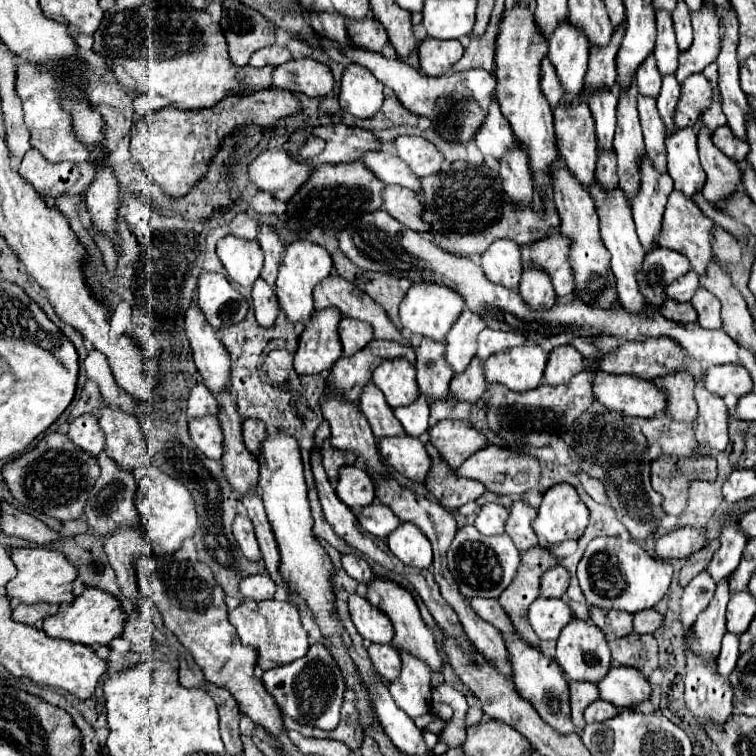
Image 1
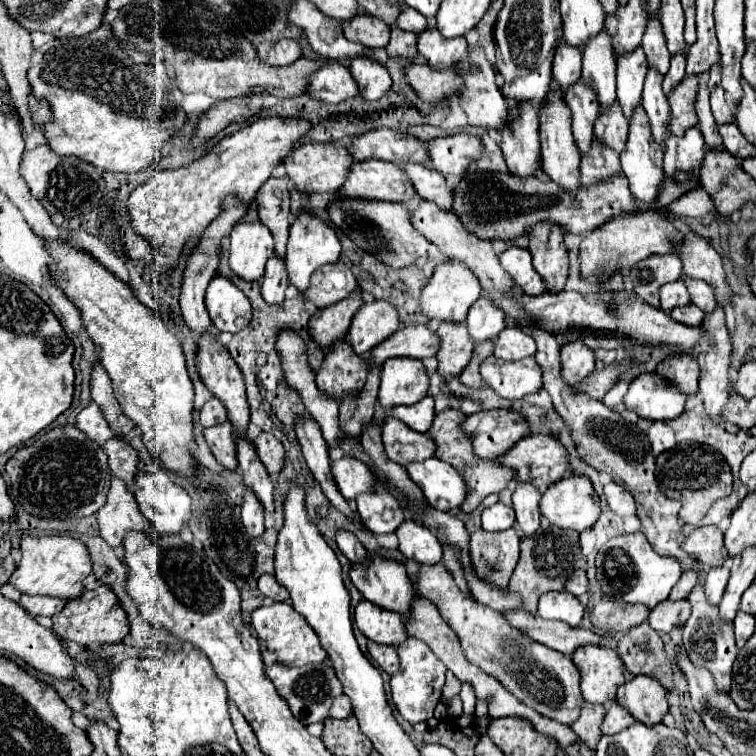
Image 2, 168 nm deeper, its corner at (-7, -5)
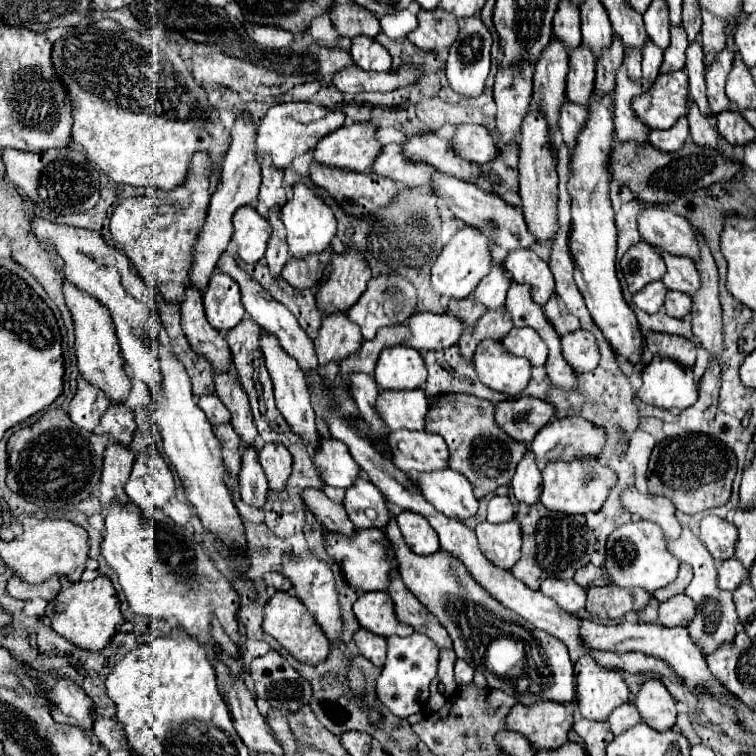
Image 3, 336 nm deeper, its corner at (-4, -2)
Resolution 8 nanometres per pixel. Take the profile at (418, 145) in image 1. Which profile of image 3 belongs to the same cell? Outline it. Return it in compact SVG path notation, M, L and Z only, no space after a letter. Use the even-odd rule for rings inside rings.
M477 124L457 126L451 144L453 144L453 150L457 156L461 156L467 162L481 164L481 166L489 164L497 154L497 148L495 148L489 132Z

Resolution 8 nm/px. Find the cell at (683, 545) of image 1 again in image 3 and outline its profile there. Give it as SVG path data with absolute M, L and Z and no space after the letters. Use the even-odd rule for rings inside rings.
M705 516L701 520L699 540L705 544L715 560L727 560L735 554L735 524L729 524L719 516Z

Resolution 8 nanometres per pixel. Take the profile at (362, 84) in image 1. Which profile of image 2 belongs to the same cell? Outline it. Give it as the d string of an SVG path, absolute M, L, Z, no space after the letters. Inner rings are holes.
M366 57L352 59L350 71L352 71L354 79L358 81L362 97L366 97L368 101L380 99L392 85L386 65L374 61L374 59L366 59Z

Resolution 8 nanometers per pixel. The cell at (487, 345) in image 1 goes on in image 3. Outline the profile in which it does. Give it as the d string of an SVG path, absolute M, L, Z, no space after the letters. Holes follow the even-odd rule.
M513 328L505 338L503 346L515 356L525 356L533 366L543 366L547 360L547 346L533 328Z

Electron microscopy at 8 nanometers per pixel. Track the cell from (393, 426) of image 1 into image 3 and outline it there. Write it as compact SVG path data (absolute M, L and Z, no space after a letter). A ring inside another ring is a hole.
M401 428L389 432L387 442L393 454L393 464L407 474L431 472L447 466L447 444L437 434Z

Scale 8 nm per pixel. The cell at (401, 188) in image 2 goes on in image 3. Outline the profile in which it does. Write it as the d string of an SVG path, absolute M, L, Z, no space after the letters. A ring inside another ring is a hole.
M401 144L383 146L381 154L375 158L371 166L371 174L391 178L403 188L415 188L427 184L431 172L435 172L427 164L411 164L411 160L403 160Z

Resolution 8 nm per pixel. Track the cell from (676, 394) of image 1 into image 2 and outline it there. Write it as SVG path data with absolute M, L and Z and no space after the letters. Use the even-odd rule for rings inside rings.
M672 355L658 363L656 373L666 381L672 381L680 391L692 395L698 391L700 367L692 355Z

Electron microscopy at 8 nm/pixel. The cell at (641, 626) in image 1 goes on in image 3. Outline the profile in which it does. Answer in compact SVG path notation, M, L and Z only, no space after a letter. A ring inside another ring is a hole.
M677 594L667 602L659 604L659 622L661 626L687 626L695 616L695 604L689 596Z

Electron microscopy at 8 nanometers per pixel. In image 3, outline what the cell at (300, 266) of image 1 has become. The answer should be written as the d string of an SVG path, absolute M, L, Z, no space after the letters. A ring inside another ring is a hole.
M305 184L293 186L293 196L281 208L281 220L283 220L285 230L287 230L289 254L297 260L301 260L309 254L327 250L331 246L331 240L335 238L335 232L337 232L337 220L335 220L331 208L319 196L315 196L313 190L307 188Z

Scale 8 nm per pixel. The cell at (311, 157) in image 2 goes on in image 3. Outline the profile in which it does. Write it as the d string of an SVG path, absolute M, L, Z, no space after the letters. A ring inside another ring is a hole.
M369 122L345 124L323 136L311 150L313 162L359 174L371 168L371 160L379 152L381 144L375 140L375 126Z

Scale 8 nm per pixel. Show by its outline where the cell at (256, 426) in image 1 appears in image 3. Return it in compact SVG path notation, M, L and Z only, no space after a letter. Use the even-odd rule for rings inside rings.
M263 444L259 448L259 464L263 466L269 488L279 490L285 486L289 474L291 474L291 454L283 444Z

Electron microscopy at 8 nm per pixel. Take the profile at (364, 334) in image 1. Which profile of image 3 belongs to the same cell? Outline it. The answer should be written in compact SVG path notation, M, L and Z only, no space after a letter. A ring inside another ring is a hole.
M387 274L387 276L377 276L373 280L369 280L367 290L347 310L347 316L351 318L351 322L355 322L361 328L363 338L371 340L371 338L375 338L379 328L403 324L411 316L413 308L415 308L415 288L411 288L411 282L403 280L397 274Z

